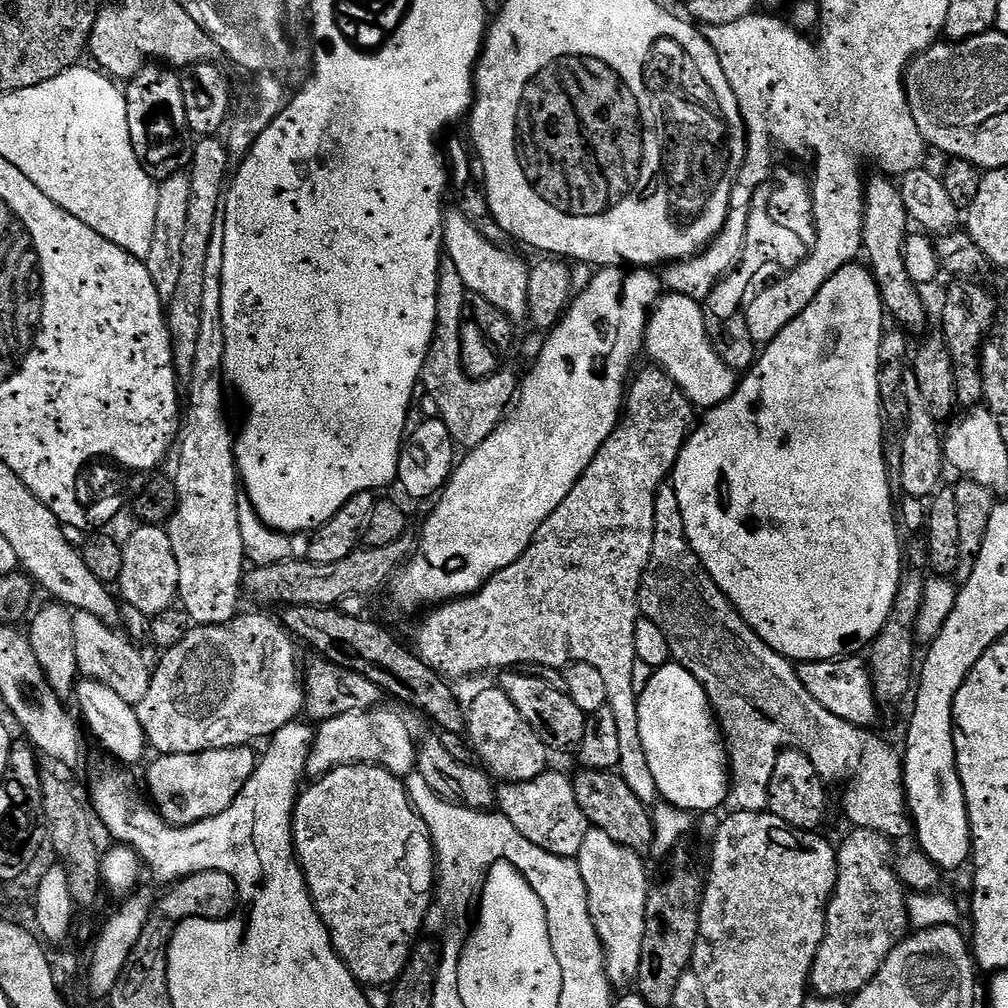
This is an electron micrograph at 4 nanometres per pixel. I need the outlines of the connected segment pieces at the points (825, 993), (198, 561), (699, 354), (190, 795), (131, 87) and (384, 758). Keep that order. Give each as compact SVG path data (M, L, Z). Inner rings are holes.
M853 827L851 831L836 854L838 878L832 898L828 901L828 932L824 935L822 946L818 946L818 954L812 963L811 991L825 1000L851 998L861 992L872 981L874 974L878 974L895 944L910 932L908 896L894 856L892 860L893 841L874 830Z
M224 221L214 222L214 234L210 234L210 246L206 253L206 267L202 281L202 330L198 330L198 346L194 346L194 366L187 381L192 393L186 396L186 423L178 440L180 457L176 460L176 512L168 520L166 531L170 546L174 546L174 558L178 558L179 603L187 612L193 625L225 624L238 615L236 608L242 600L242 581L246 575L246 559L243 552L238 522L238 504L242 495L242 481L236 470L236 442L234 432L228 429L224 417L224 359L226 358L226 330L222 326L222 274L224 273Z
M681 292L661 295L648 317L648 329L644 332L644 348L653 365L661 368L686 394L697 409L707 410L726 402L734 394L738 383L737 373L732 371L714 350L708 336L706 312L700 309L700 300L683 296Z
M245 746L206 750L198 754L157 755L155 759L148 768L148 788L153 796L151 799L169 824L183 826L222 814L222 810L226 810L226 806L238 798L242 786L250 783L256 770L258 752L255 747Z
M152 62L127 81L123 93L126 98L126 122L130 126L134 154L140 165L157 182L179 173L183 169L180 167L183 164L185 167L190 160L190 133L186 122L186 106L182 106L180 76L173 69Z
M377 706L366 712L354 710L350 714L338 714L338 718L319 721L312 737L307 775L319 778L347 764L376 764L401 778L413 775L416 772L417 737L412 737L412 728L402 713L384 707Z

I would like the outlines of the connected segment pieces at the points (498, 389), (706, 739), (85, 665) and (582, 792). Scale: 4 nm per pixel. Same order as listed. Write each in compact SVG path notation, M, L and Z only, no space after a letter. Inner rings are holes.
M441 259L436 299L436 325L426 354L422 388L423 391L424 388L428 391L433 406L440 411L437 412L439 419L448 427L453 445L471 450L479 446L508 415L510 405L518 392L518 376L516 380L514 373L497 370L487 380L474 380L466 374L462 362L460 337L465 291L462 274L458 274L458 266L454 266L452 260Z
M669 662L651 673L648 685L638 692L638 730L642 730L642 746L646 749L646 762L654 774L657 793L667 803L683 812L699 814L712 812L730 796L730 765L720 725L714 715L706 690L681 664Z
M73 611L72 620L79 675L110 686L110 690L114 690L118 698L126 698L126 702L133 706L140 704L142 698L146 698L146 690L150 690L153 673L150 664L148 668L143 654L140 653L143 651L133 644L123 631L102 622L94 614Z
M585 767L579 771L577 776L571 777L574 798L578 798L578 806L582 806L582 814L586 814L589 825L610 834L618 846L626 846L641 854L647 853L647 848L653 847L656 838L656 827L652 824L649 805L643 804L634 790L626 786L619 771L603 772Z

